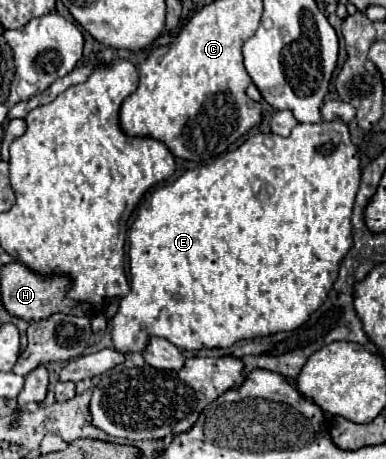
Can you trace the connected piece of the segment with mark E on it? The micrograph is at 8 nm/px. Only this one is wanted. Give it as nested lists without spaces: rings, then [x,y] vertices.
[[[331,121],[331,123],[319,123],[319,125],[299,123],[291,131],[289,137],[281,137],[281,135],[273,135],[273,133],[251,135],[235,151],[220,155],[212,162],[204,164],[203,167],[183,173],[177,181],[163,185],[161,189],[155,189],[141,203],[137,217],[131,225],[131,235],[129,235],[129,241],[131,241],[131,245],[129,245],[131,293],[121,299],[119,309],[111,319],[113,347],[121,353],[133,353],[133,351],[143,353],[149,337],[163,337],[163,339],[169,339],[171,343],[175,343],[183,351],[199,351],[199,349],[213,349],[213,347],[227,349],[241,339],[255,339],[255,337],[273,335],[277,331],[297,329],[327,299],[327,295],[338,277],[339,263],[353,245],[351,209],[355,203],[355,195],[359,191],[359,177],[361,177],[359,153],[349,137],[349,129],[341,121]]]

